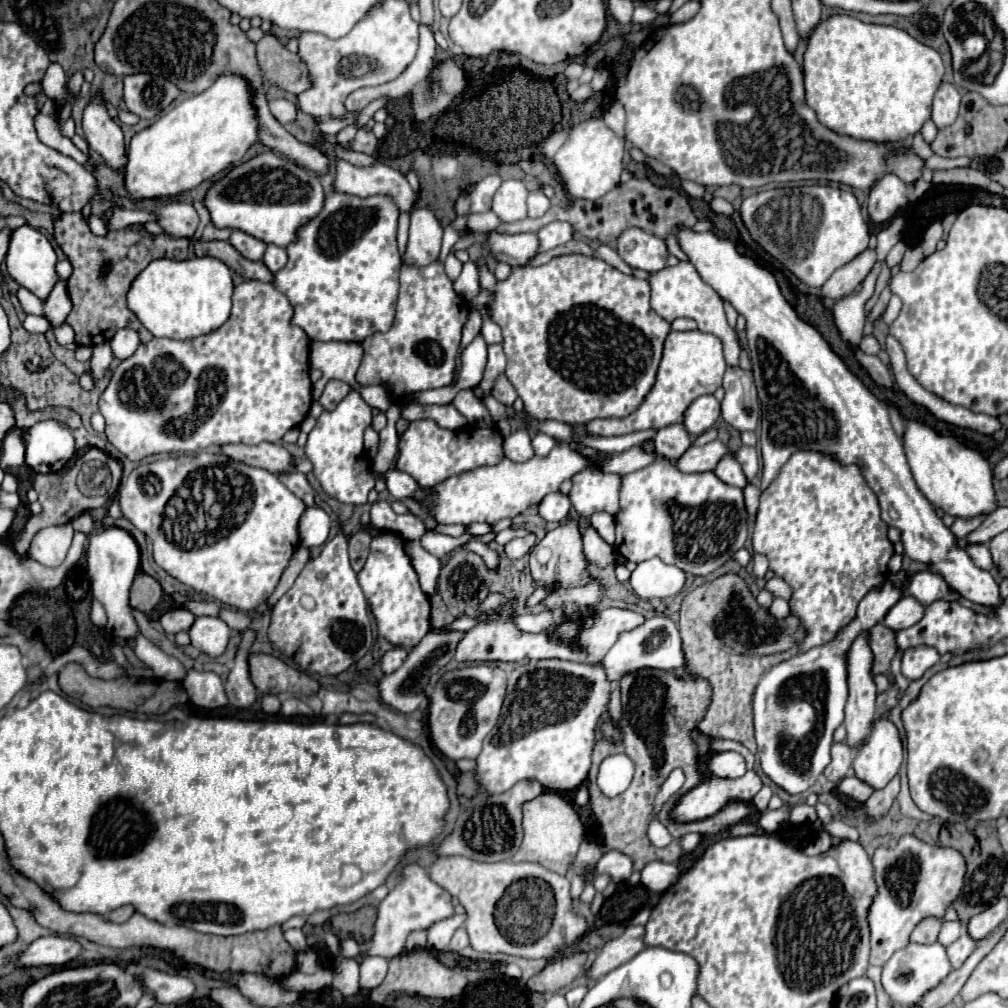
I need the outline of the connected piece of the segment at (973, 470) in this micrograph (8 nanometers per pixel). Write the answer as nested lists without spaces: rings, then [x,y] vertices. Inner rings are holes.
[[[916,420],[906,422],[902,442],[918,488],[936,508],[942,508],[946,514],[960,518],[990,514],[996,508],[992,468],[978,450],[964,446],[954,436],[942,436]]]

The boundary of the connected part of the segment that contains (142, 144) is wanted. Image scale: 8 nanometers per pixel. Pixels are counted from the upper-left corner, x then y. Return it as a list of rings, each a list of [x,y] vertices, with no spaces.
[[[222,74],[218,80],[206,88],[204,92],[186,98],[178,106],[174,106],[168,114],[156,120],[146,130],[138,132],[128,148],[128,164],[124,170],[126,190],[132,200],[144,198],[160,198],[160,196],[174,196],[196,188],[200,182],[220,174],[228,166],[234,166],[242,160],[252,144],[258,142],[258,116],[252,104],[252,84],[240,74]]]

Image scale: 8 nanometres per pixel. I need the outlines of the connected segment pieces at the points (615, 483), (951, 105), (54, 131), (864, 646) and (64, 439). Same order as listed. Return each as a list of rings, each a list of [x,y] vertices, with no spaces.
[[[574,440],[568,442],[568,446],[590,462],[582,472],[572,476],[572,489],[568,494],[572,508],[584,520],[590,520],[594,512],[616,514],[622,476],[602,472],[602,460],[606,458],[606,454],[602,454],[600,450],[588,448]]]
[[[944,82],[940,90],[934,96],[934,108],[932,108],[932,122],[936,124],[938,130],[948,128],[954,124],[960,108],[960,94],[954,84]]]
[[[40,112],[40,116],[36,116],[36,132],[38,132],[38,136],[40,136],[40,140],[46,144],[46,146],[50,146],[50,148],[56,148],[58,152],[62,152],[62,154],[66,154],[66,156],[72,156],[78,164],[82,164],[86,170],[90,170],[90,172],[94,172],[96,168],[90,164],[90,156],[88,154],[82,154],[74,144],[72,144],[72,140],[70,138],[66,138],[66,136],[62,136],[60,134],[60,126],[58,126],[58,122],[54,120],[54,116],[46,116],[46,114],[42,114]]]
[[[862,632],[856,636],[852,642],[848,654],[846,654],[846,668],[848,668],[848,702],[846,702],[846,718],[844,726],[848,730],[846,742],[850,746],[860,744],[864,736],[868,736],[868,728],[872,728],[872,712],[876,712],[876,684],[874,684],[874,674],[872,674],[872,664],[874,664],[874,654],[868,644],[868,632]]]
[[[58,420],[36,423],[22,434],[26,464],[34,472],[58,472],[74,456],[74,436]]]

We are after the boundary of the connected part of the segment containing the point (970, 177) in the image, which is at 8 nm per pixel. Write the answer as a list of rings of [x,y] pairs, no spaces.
[[[952,168],[934,172],[932,184],[962,184],[962,186],[978,186],[990,194],[1002,194],[1002,186],[990,180],[984,172],[974,168]]]

